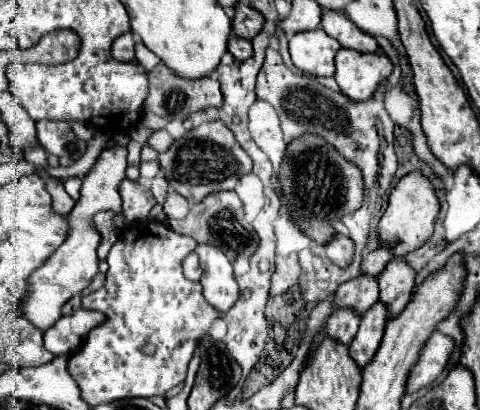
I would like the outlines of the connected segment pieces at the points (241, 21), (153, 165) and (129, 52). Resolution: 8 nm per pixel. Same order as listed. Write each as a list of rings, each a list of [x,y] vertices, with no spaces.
[[[240,4],[240,8],[236,8],[232,30],[242,38],[252,40],[256,34],[260,34],[262,24],[264,24],[264,16],[258,10]]]
[[[158,161],[142,162],[139,168],[141,178],[150,180],[158,173],[160,165]]]
[[[122,34],[120,38],[114,40],[114,44],[112,44],[112,56],[118,62],[130,62],[130,60],[134,60],[134,40],[132,40],[132,34]]]

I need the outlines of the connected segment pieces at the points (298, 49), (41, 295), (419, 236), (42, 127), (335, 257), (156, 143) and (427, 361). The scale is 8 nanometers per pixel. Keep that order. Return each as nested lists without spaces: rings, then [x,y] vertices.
[[[322,28],[298,32],[290,38],[290,56],[298,70],[312,76],[334,76],[334,54],[340,44]]]
[[[114,146],[114,148],[104,148],[102,154],[98,156],[96,164],[92,170],[82,178],[82,188],[80,188],[80,200],[69,213],[70,230],[66,242],[46,260],[44,266],[34,270],[28,280],[26,280],[26,296],[22,298],[22,310],[24,318],[32,322],[40,332],[46,332],[46,328],[52,328],[56,320],[60,318],[62,306],[76,294],[80,294],[98,273],[98,256],[96,249],[100,243],[100,234],[94,228],[94,214],[100,210],[111,210],[114,213],[113,221],[117,222],[118,229],[125,229],[126,218],[122,214],[122,200],[118,194],[118,184],[124,180],[126,174],[126,148]]]
[[[418,170],[406,174],[404,178],[398,180],[394,190],[390,192],[388,208],[378,224],[382,246],[392,248],[396,256],[406,256],[408,252],[416,250],[432,236],[438,212],[440,212],[440,204],[438,204],[436,188],[432,186],[432,182]]]
[[[38,120],[36,130],[38,130],[38,140],[48,154],[70,156],[72,160],[78,160],[86,152],[86,142],[76,138],[76,134],[66,126],[66,122]]]
[[[338,234],[330,244],[326,244],[324,250],[326,256],[340,268],[346,268],[346,264],[350,264],[350,260],[354,258],[354,242],[342,234]]]
[[[158,130],[158,132],[154,132],[154,136],[150,136],[150,146],[154,146],[154,150],[158,154],[166,152],[166,148],[170,148],[172,142],[174,142],[174,138],[166,130]]]
[[[436,330],[428,338],[428,342],[420,354],[420,360],[410,370],[406,392],[412,394],[424,386],[430,386],[446,368],[452,352],[454,352],[454,342],[450,340],[450,336]]]

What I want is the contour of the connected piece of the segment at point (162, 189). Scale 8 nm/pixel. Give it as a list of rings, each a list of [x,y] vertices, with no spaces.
[[[158,174],[158,176],[152,180],[152,184],[150,184],[150,190],[152,190],[152,194],[154,194],[156,202],[158,202],[158,204],[162,204],[162,202],[164,202],[164,198],[166,198],[166,192],[168,192],[166,178],[164,178],[162,174]]]

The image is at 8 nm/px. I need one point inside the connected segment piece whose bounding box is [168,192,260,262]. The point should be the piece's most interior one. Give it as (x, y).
(219, 219)

